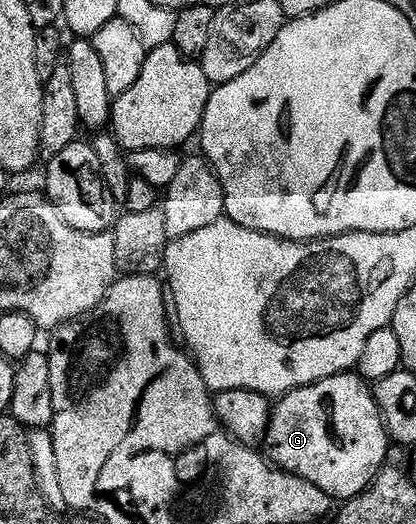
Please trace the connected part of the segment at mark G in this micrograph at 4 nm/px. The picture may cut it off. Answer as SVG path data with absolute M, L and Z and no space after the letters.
M347 372L279 397L272 406L270 427L266 429L264 439L264 454L277 469L295 474L297 478L307 478L331 500L347 500L368 489L380 469L387 464L386 451L391 445L371 383L356 372Z

